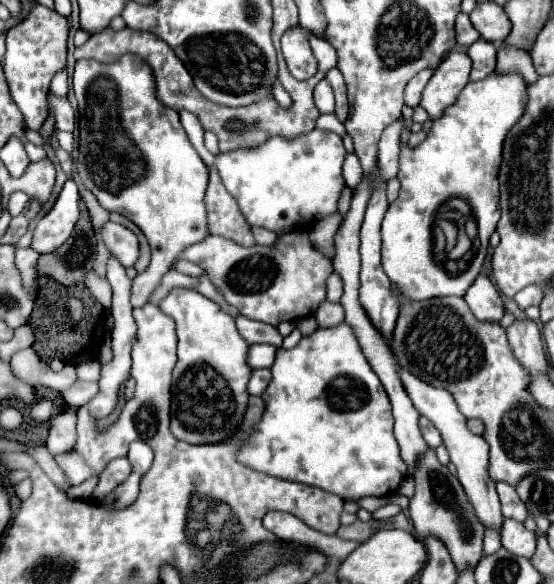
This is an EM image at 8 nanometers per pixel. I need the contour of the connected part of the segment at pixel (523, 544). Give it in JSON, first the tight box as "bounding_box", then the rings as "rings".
{"bounding_box":[501,520,537,558],"rings":[[[505,520],[503,530],[501,530],[501,544],[515,556],[525,556],[531,558],[535,554],[535,544],[537,536],[535,532],[527,530],[521,522],[517,520]]]}

